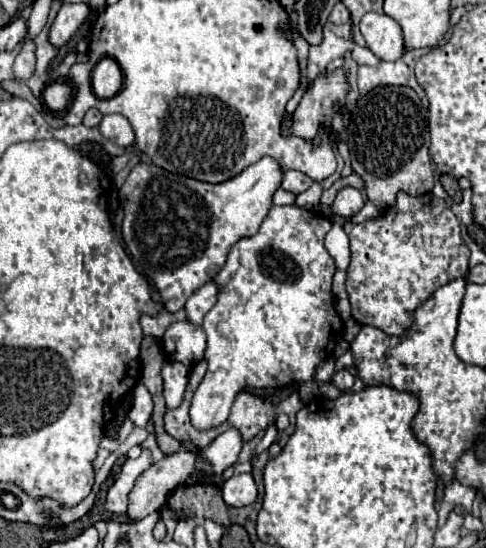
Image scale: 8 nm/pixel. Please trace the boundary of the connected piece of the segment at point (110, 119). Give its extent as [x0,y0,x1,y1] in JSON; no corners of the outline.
[99,115,135,147]

